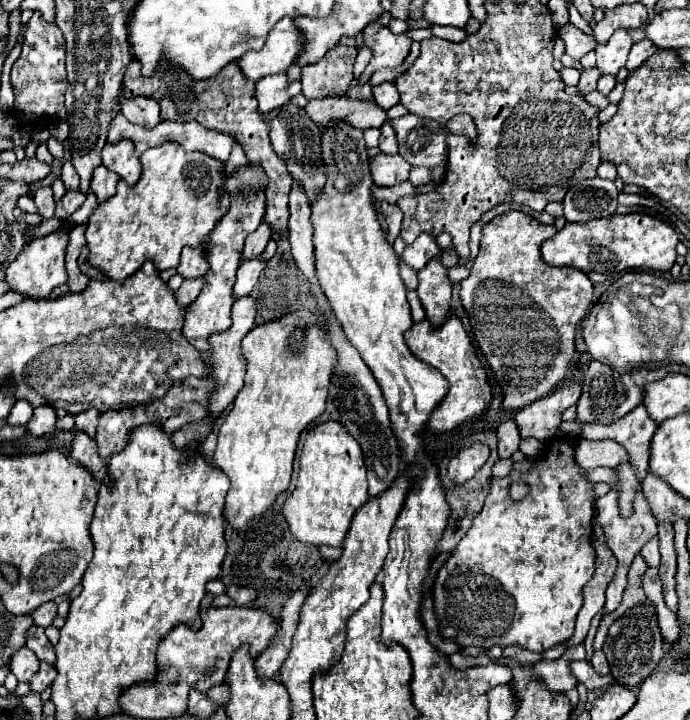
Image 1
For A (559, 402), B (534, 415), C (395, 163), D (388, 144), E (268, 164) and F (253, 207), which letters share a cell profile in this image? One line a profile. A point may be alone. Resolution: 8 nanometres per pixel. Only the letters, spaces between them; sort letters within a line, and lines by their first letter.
A B
C
D
E
F

